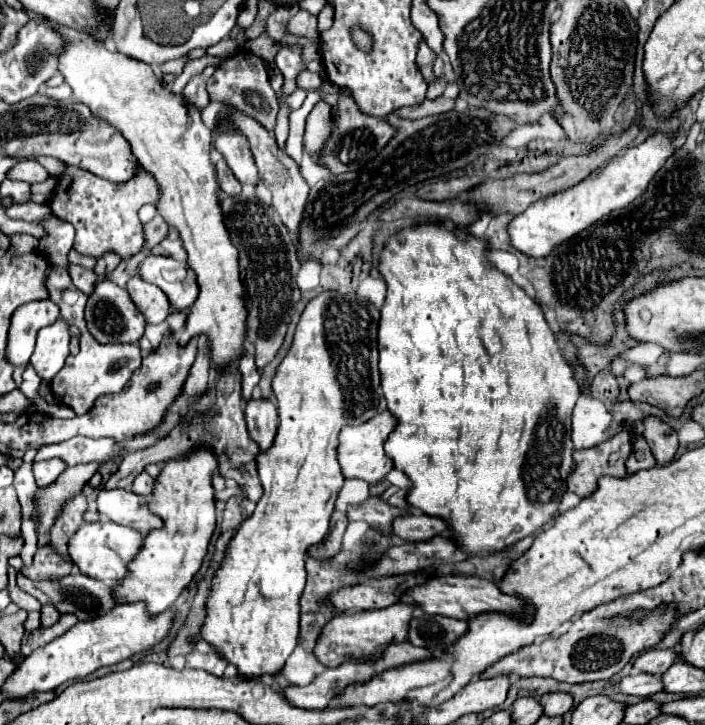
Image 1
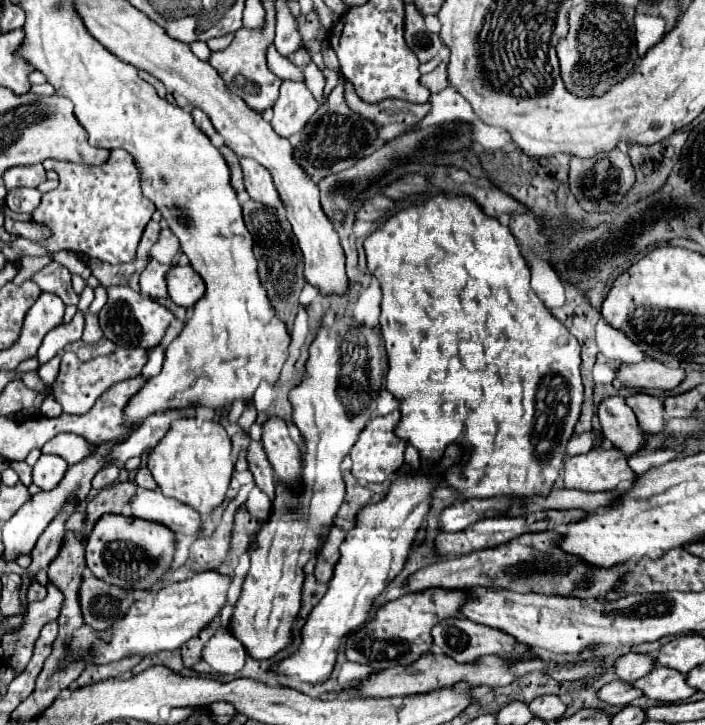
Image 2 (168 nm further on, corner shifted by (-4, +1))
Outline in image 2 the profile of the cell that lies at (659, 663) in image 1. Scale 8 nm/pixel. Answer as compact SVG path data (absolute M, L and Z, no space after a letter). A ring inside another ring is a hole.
M630 652L630 654L622 656L616 662L616 674L624 682L636 682L638 678L650 674L654 668L656 666L654 666L654 658L652 656L636 654L636 652Z

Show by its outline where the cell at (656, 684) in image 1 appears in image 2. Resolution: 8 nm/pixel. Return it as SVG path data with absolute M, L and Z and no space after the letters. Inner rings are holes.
M614 680L606 686L602 686L602 690L598 692L598 698L608 702L608 704L630 704L634 698L640 698L642 696L642 690L634 688L632 684L628 682L622 682L622 680Z

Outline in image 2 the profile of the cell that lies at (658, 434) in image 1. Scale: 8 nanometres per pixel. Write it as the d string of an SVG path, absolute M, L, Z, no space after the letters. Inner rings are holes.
M636 394L626 398L628 406L634 410L640 428L646 434L660 434L666 428L666 420L664 420L664 402L656 396L648 396L648 394Z

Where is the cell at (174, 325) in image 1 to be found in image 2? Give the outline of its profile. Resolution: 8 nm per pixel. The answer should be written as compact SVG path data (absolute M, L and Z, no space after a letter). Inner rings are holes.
M156 346L156 348L152 348L152 350L150 350L148 364L144 366L144 370L142 370L142 376L146 376L146 378L152 378L152 376L156 376L156 374L160 372L162 364L164 364L164 348L162 348L162 346Z

